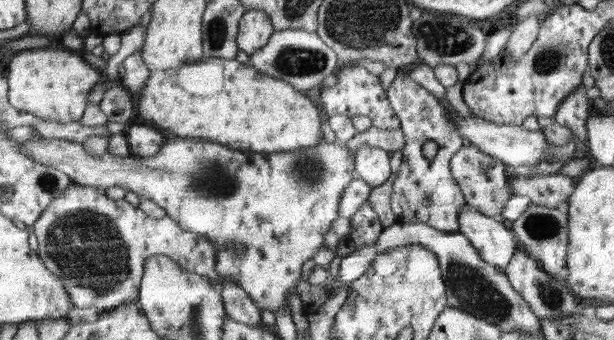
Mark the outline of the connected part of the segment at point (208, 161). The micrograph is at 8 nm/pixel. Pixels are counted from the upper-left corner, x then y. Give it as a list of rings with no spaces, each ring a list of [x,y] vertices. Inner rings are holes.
[[[41,135],[18,144],[20,144],[20,150],[24,150],[24,152],[26,152],[28,156],[32,156],[34,160],[38,160],[38,162],[46,166],[58,168],[60,172],[69,175],[73,183],[94,187],[101,191],[118,185],[125,191],[129,190],[133,192],[141,199],[154,202],[157,206],[162,208],[162,210],[165,210],[167,216],[178,221],[178,224],[184,230],[202,234],[210,241],[213,241],[215,245],[218,244],[219,258],[217,261],[217,271],[221,274],[219,277],[219,286],[226,281],[226,279],[232,279],[232,281],[238,283],[246,293],[249,293],[250,297],[252,297],[261,308],[264,308],[264,311],[270,311],[273,315],[278,314],[278,311],[282,311],[284,305],[290,303],[290,295],[295,292],[294,289],[296,289],[296,287],[300,285],[300,281],[302,281],[304,263],[308,260],[313,260],[321,249],[326,248],[326,234],[328,234],[328,231],[332,228],[333,222],[339,219],[339,203],[342,193],[345,193],[349,184],[356,179],[356,153],[352,155],[350,149],[348,149],[348,145],[342,141],[335,141],[333,143],[322,141],[322,143],[318,143],[316,147],[308,147],[308,149],[299,151],[261,154],[258,152],[242,151],[237,148],[230,149],[230,147],[226,147],[226,145],[222,145],[222,143],[212,143],[212,141],[204,141],[204,139],[184,139],[184,137],[175,136],[172,139],[164,140],[164,142],[162,142],[162,149],[150,157],[136,155],[130,155],[128,157],[117,156],[110,153],[110,151],[104,153],[104,155],[90,155],[90,153],[87,153],[86,147],[84,147],[82,143],[76,143],[66,139],[48,139],[43,138]],[[230,244],[244,244],[245,251],[240,252],[237,249],[239,245]]]

